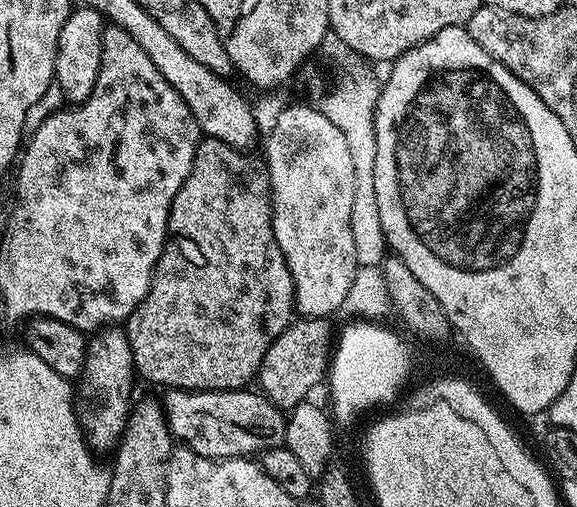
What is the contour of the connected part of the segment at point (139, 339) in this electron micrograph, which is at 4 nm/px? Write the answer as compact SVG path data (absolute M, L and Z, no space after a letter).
M153 268L153 275L157 278L157 284L149 281L149 293L145 296L145 301L138 306L124 321L123 336L127 341L128 355L133 355L133 364L137 367L137 372L145 380L150 380L153 384L166 384L164 387L169 390L188 390L191 392L231 392L241 390L246 387L249 379L256 377L261 371L261 363L275 338L283 334L283 330L290 322L288 320L161 320L161 268Z

